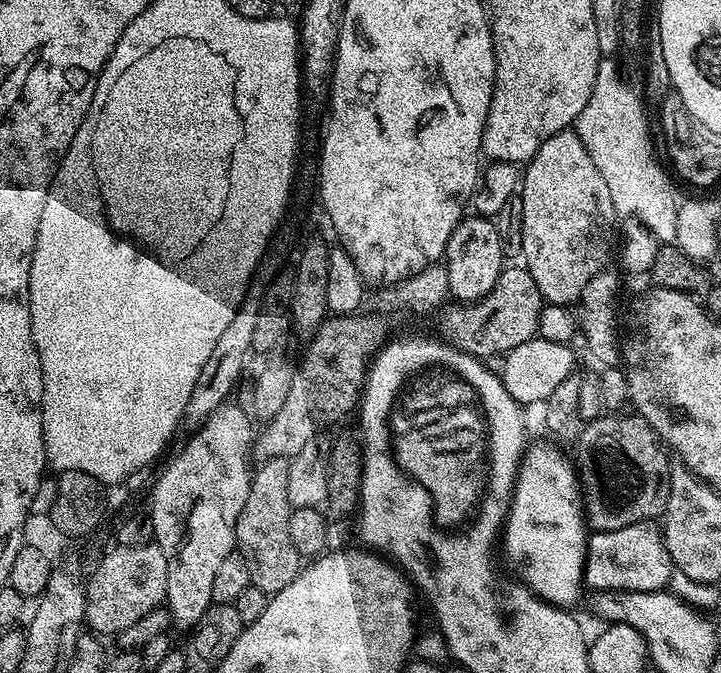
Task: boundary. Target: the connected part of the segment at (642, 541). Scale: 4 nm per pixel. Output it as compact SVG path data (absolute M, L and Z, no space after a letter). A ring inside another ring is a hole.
M655 523L622 526L622 530L589 535L588 553L584 558L584 584L587 587L618 592L658 592L669 587L671 576L674 576L672 559L666 550L664 533Z

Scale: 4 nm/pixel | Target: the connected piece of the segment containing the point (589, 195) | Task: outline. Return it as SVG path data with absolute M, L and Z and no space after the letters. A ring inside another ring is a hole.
M576 131L559 132L538 146L523 173L518 195L522 200L522 260L538 286L541 301L575 305L586 284L605 271L607 264L604 263L612 248L612 227L618 223L610 189Z

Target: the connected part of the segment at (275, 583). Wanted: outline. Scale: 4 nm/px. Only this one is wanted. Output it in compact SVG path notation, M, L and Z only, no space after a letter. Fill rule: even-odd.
M275 456L263 461L260 469L252 472L250 490L246 494L246 506L238 514L236 523L236 548L248 567L251 587L266 593L286 590L290 582L300 573L302 558L294 550L290 539L290 463L285 457Z

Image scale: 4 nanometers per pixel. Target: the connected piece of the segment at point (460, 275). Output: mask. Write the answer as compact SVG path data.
M479 214L465 215L450 234L448 245L442 257L442 263L448 275L448 290L460 302L475 302L488 296L498 282L500 273L506 267L506 257L502 252L498 234L489 217Z

